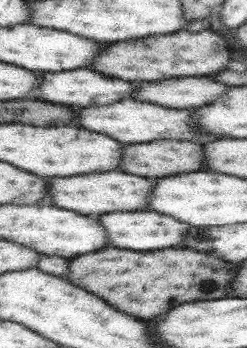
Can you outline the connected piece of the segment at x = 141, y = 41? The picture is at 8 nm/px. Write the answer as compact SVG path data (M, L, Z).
M185 29L157 37L143 37L136 40L123 40L113 45L103 45L89 67L105 77L117 77L133 83L153 82L175 77L212 76L227 68L231 53L225 41L211 31L192 33Z

